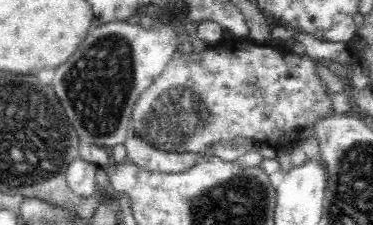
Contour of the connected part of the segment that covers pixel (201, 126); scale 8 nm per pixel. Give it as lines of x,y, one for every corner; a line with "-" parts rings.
233,38
233,44
229,42
227,46
221,46
217,48
213,46
213,50
205,50
205,52
199,52
199,54
181,54
181,52
175,50
169,62
166,64
161,76
157,77
157,80
153,81
153,84
149,85
149,88
145,89
134,104
134,110
132,113
132,120
129,124
129,129
133,130
135,139
142,140
142,143
149,144
151,148
161,150
163,152
171,153
196,153
199,156
205,156
210,153
214,144
224,143
226,140
236,138
251,139
256,146
267,146
273,151
279,151
280,149
286,149
291,147
299,140
299,134
305,127
313,127
315,120
325,116
325,113
333,113
333,105
331,105
331,95
323,84
323,81
319,79
317,75
317,69
315,64
320,61
317,59
311,59
307,55
296,55
292,51
281,52
274,48
267,48
267,46
247,46
243,48
241,46
243,42
239,42
239,38

